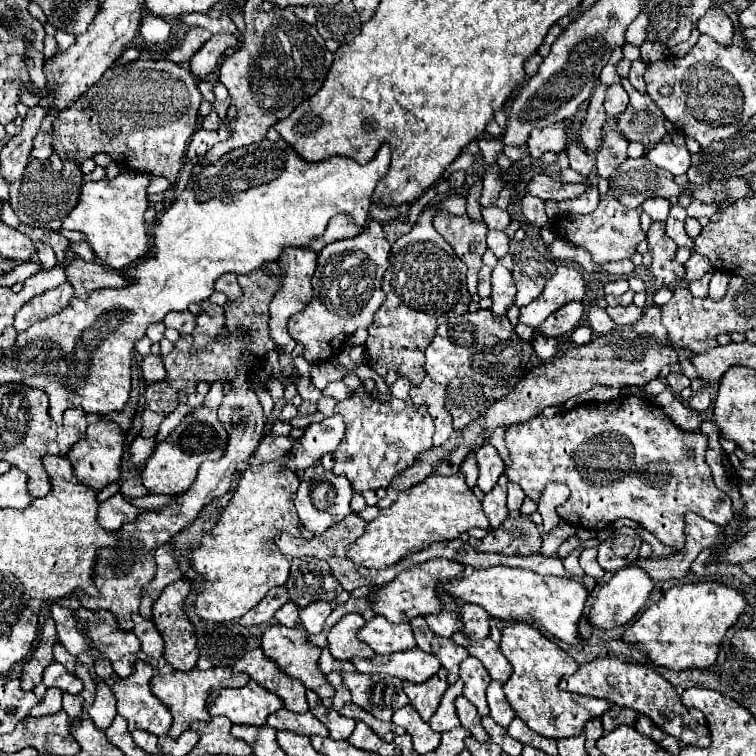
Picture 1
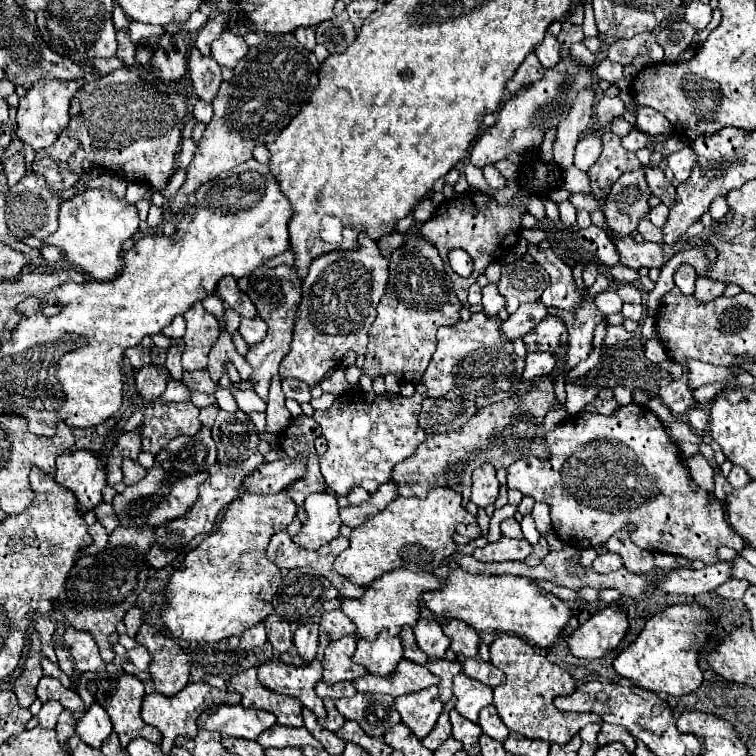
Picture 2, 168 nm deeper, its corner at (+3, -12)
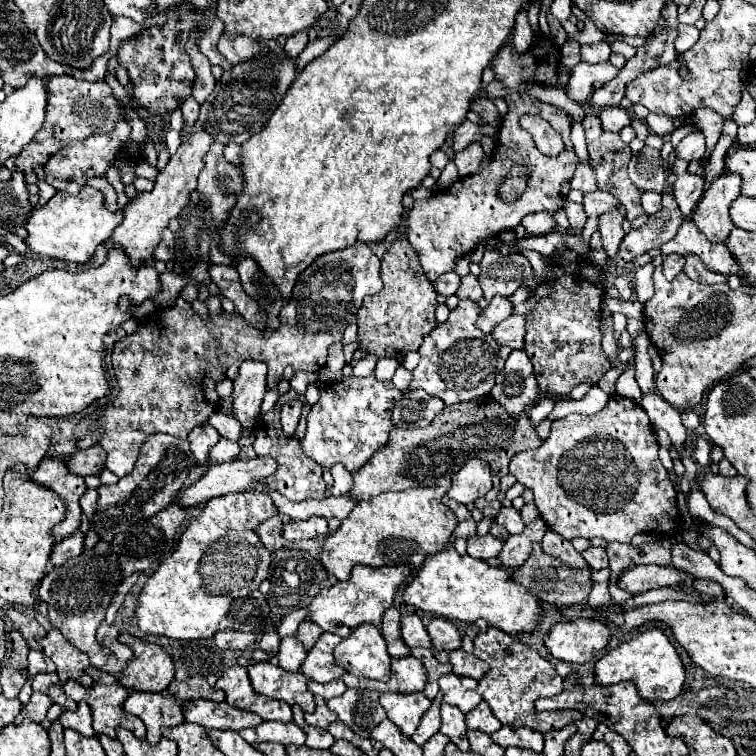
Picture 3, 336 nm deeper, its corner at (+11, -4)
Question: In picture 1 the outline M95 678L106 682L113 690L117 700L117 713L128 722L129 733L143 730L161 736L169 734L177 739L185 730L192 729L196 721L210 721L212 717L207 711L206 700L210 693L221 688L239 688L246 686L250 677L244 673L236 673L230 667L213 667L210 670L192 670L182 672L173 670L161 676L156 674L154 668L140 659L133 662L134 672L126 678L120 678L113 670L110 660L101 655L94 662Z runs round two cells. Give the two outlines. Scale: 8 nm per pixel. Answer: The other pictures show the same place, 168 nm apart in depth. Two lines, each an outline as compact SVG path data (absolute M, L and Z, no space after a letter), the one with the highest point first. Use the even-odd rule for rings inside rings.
M101 655L94 662L95 678L102 682L106 682L113 690L115 699L117 700L117 713L123 716L124 720L128 722L129 733L143 730L154 734L154 736L161 736L167 734L171 729L173 723L173 716L168 706L164 702L159 701L159 698L151 691L150 682L152 677L156 674L154 668L140 659L135 659L133 662L134 672L126 678L120 678L113 670L110 660Z
M193 667L192 670L182 672L173 670L171 673L161 676L155 674L150 682L151 691L159 701L168 706L173 716L173 723L168 734L171 738L177 739L185 730L192 729L196 721L210 721L212 717L207 711L206 700L210 693L221 688L239 688L246 686L250 677L244 673L236 673L230 667L213 667L210 670L200 670Z

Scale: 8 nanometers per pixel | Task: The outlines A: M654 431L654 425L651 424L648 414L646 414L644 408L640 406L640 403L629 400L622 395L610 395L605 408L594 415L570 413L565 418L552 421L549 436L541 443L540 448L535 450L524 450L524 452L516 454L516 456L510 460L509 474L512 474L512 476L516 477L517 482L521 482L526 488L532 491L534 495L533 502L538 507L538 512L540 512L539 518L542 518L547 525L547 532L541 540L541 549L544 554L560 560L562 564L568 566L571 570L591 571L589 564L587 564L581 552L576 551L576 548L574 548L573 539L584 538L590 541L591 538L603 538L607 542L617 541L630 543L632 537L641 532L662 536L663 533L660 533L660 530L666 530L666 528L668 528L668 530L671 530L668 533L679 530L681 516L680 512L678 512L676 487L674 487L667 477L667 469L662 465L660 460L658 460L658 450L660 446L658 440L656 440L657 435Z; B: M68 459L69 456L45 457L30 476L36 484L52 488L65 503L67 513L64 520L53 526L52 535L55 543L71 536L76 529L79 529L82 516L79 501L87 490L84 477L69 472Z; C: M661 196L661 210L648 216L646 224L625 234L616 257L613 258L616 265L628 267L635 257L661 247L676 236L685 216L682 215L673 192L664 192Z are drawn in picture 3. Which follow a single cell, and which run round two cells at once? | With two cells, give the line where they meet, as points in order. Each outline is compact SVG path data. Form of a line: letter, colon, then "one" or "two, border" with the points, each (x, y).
A: two, border (547, 529), (551, 529), (565, 539), (572, 541)
B: one
C: one

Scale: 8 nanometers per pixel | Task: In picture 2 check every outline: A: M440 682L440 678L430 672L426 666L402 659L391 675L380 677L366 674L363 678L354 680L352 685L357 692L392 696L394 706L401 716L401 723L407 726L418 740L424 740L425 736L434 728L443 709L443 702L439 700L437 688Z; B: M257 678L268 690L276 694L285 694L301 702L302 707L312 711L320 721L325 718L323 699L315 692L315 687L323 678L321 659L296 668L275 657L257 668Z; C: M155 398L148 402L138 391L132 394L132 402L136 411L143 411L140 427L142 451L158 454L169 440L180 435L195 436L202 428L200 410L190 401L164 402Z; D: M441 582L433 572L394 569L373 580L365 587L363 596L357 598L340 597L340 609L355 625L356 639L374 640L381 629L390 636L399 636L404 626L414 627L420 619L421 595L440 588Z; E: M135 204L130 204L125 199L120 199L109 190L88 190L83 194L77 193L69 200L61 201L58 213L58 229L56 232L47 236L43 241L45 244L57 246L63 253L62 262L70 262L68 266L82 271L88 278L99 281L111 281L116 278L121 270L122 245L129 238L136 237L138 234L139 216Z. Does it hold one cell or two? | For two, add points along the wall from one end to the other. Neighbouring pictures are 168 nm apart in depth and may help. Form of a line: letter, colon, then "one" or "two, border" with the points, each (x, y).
A: two, border (437, 686), (431, 685), (411, 693), (404, 693), (394, 699)
B: one
C: one
D: one
E: one

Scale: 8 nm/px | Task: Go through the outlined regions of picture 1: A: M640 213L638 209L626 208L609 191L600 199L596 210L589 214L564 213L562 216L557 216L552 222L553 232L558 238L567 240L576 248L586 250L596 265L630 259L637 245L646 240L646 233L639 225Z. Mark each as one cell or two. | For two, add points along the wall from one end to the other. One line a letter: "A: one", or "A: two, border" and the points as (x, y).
A: one

